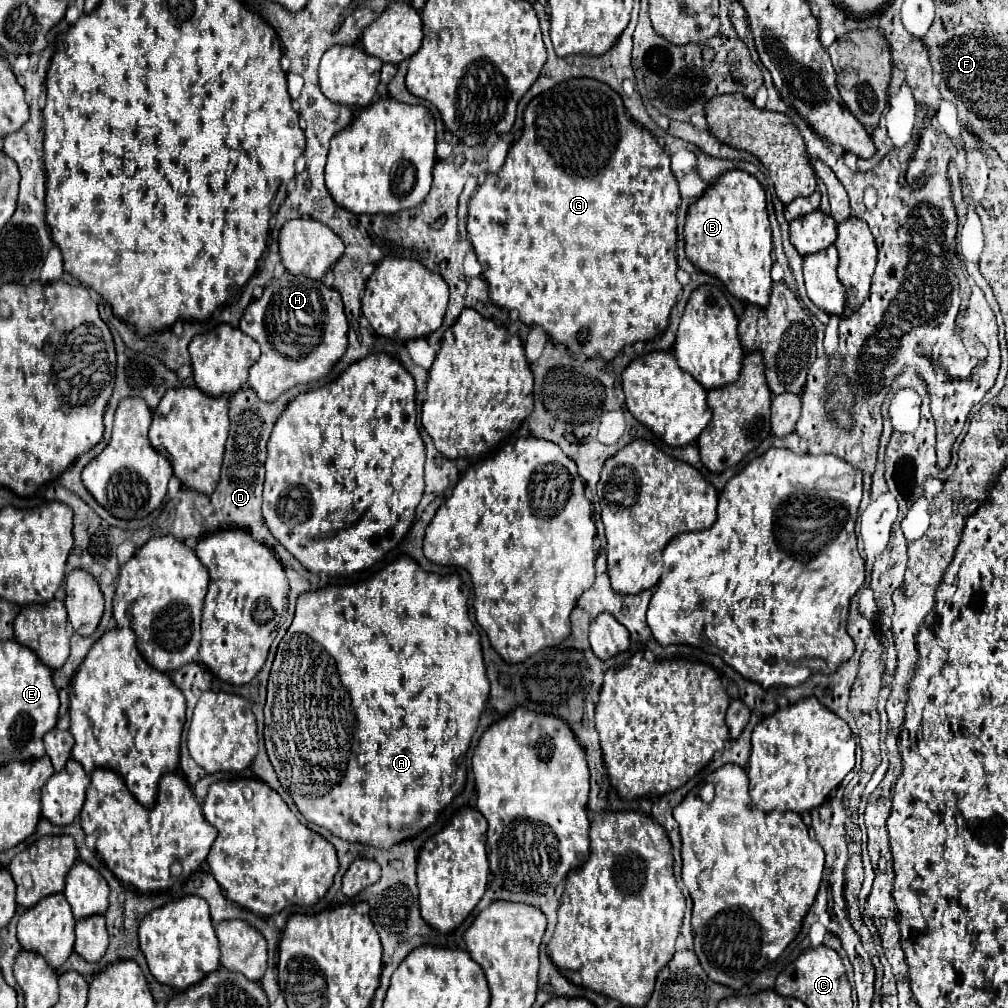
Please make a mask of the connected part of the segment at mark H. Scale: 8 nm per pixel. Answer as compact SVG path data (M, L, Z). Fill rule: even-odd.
M291 272L265 286L261 298L245 308L239 328L261 346L259 360L249 368L249 386L263 402L277 400L295 384L323 378L347 348L347 318L341 296L319 280Z

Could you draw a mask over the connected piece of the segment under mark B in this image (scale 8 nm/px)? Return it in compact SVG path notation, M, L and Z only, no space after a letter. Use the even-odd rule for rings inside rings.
M743 170L721 174L705 194L687 210L685 222L687 258L703 272L719 278L727 290L745 302L767 306L771 294L773 244L767 218L767 200L761 184Z

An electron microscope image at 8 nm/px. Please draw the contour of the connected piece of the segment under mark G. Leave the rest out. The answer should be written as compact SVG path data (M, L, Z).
M591 78L567 80L563 84L553 86L551 90L535 96L525 108L525 128L519 142L509 148L507 160L503 168L495 174L489 174L487 180L479 186L475 196L469 202L469 218L467 218L467 232L477 252L479 264L483 266L483 278L489 284L489 298L493 304L515 310L521 322L529 326L541 326L545 334L559 344L565 344L575 356L583 358L601 358L605 362L613 360L617 352L625 344L633 344L639 340L651 340L657 334L663 334L669 324L671 308L675 306L677 294L683 286L677 282L677 258L675 258L675 244L677 244L677 210L681 204L681 194L677 192L677 182L673 180L669 168L669 154L657 144L655 136L649 130L641 130L625 116L625 108L621 96L611 90L607 84Z

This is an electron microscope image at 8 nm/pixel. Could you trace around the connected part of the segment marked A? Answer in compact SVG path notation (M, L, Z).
M409 556L395 560L393 564L383 568L377 576L363 580L359 584L341 586L341 588L327 586L315 592L303 592L297 598L293 624L289 626L289 630L285 632L279 644L269 674L263 738L265 738L269 760L279 776L281 786L289 792L295 806L309 822L331 830L337 838L343 838L347 842L369 844L375 848L391 848L393 844L407 840L419 834L421 830L425 830L427 826L431 826L437 814L457 794L461 794L467 776L465 756L489 696L489 680L485 674L479 632L469 620L467 598L469 598L469 588L463 584L463 580L457 574L439 576L439 574L425 572Z

